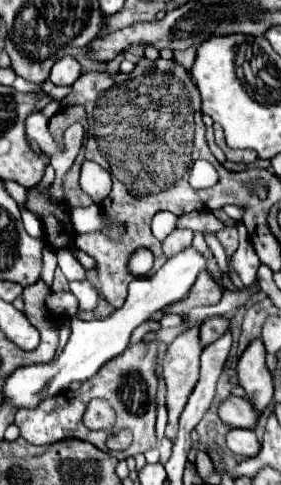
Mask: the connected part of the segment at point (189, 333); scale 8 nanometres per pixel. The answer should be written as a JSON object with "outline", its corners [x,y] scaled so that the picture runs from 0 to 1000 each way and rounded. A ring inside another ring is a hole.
{"outline":[[[708,670],[665,674],[630,703],[601,711],[601,724],[580,740],[580,777],[594,790],[594,847],[601,872],[587,885],[587,901],[623,909],[637,885],[637,856],[680,802],[708,781],[708,728],[722,711],[708,703]]]}

